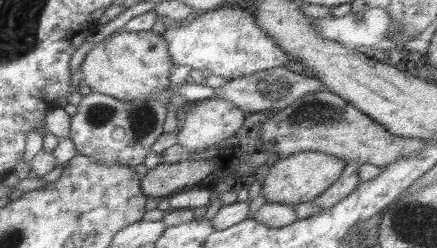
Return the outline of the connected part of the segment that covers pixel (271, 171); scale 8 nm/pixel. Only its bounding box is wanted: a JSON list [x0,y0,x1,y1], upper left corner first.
[260,151,347,204]

